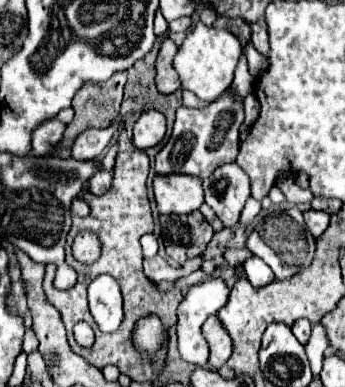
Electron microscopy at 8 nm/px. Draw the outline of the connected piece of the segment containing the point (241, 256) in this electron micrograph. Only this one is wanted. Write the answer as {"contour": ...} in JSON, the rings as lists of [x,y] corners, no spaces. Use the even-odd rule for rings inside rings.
{"contour":[[[229,247],[224,252],[226,262],[234,267],[236,263],[243,262],[246,258],[252,256],[252,253],[247,248],[233,248]]]}

